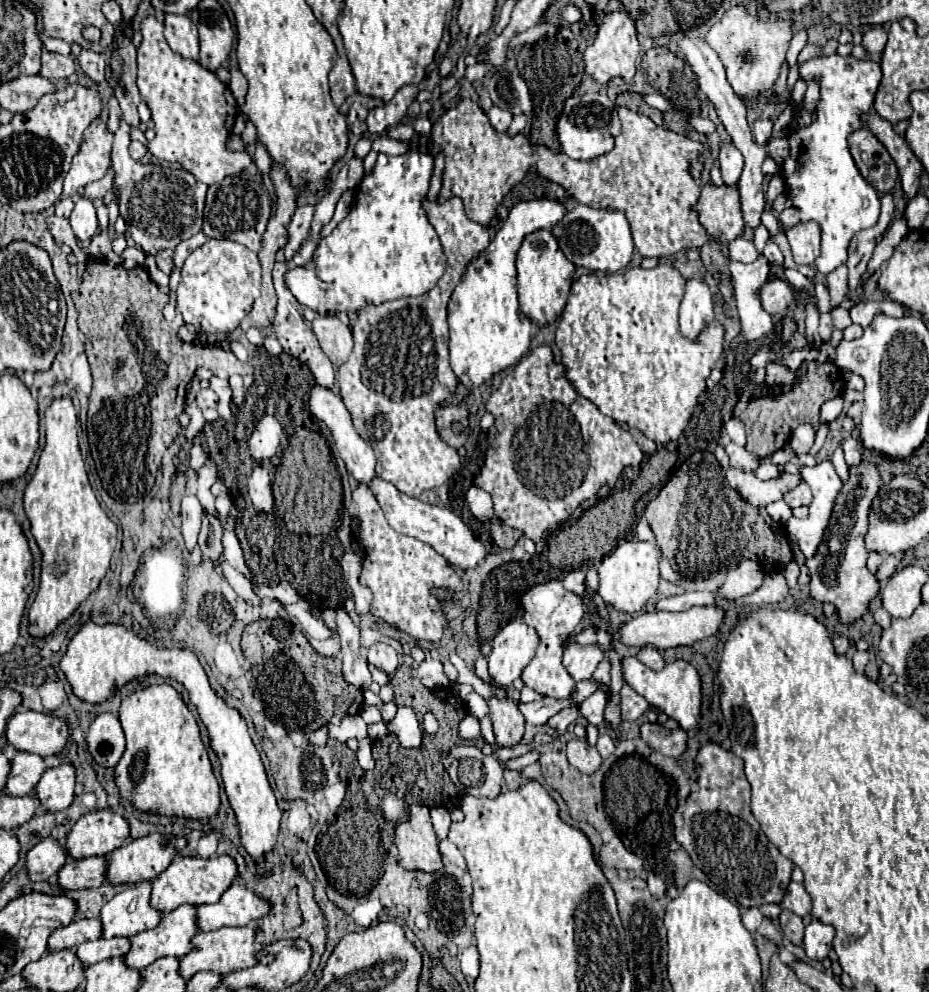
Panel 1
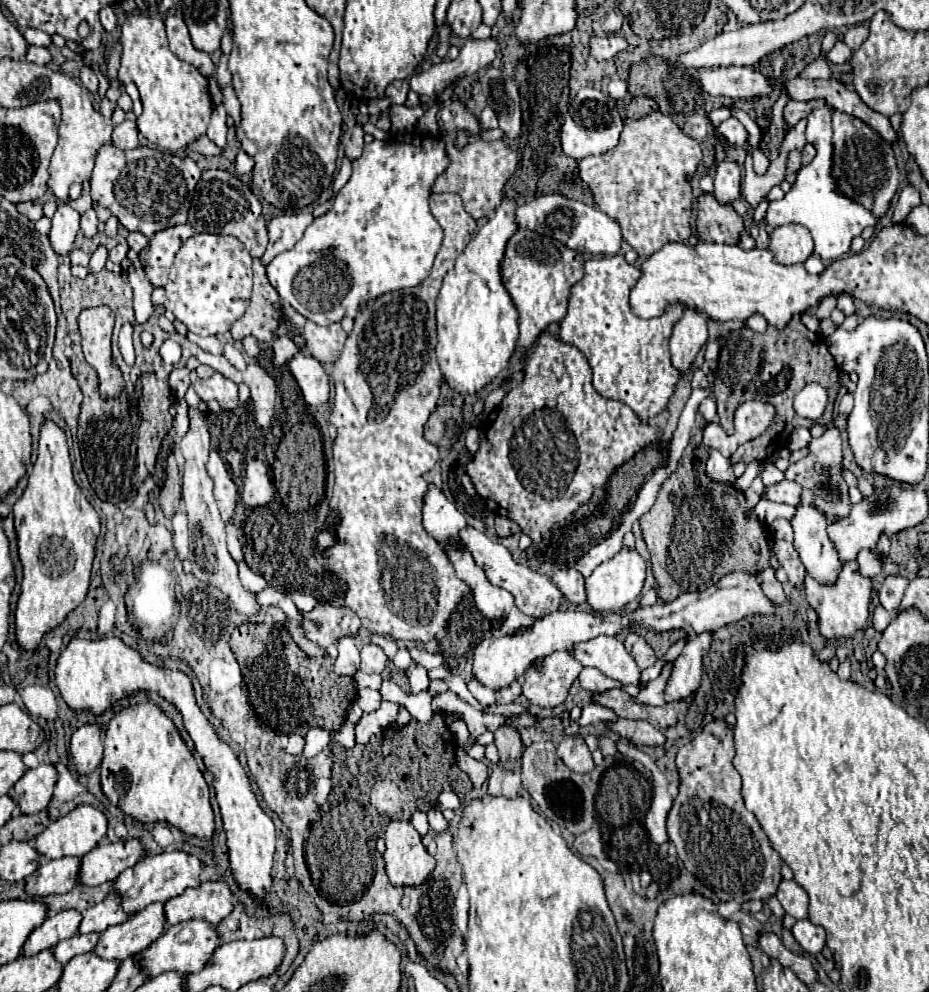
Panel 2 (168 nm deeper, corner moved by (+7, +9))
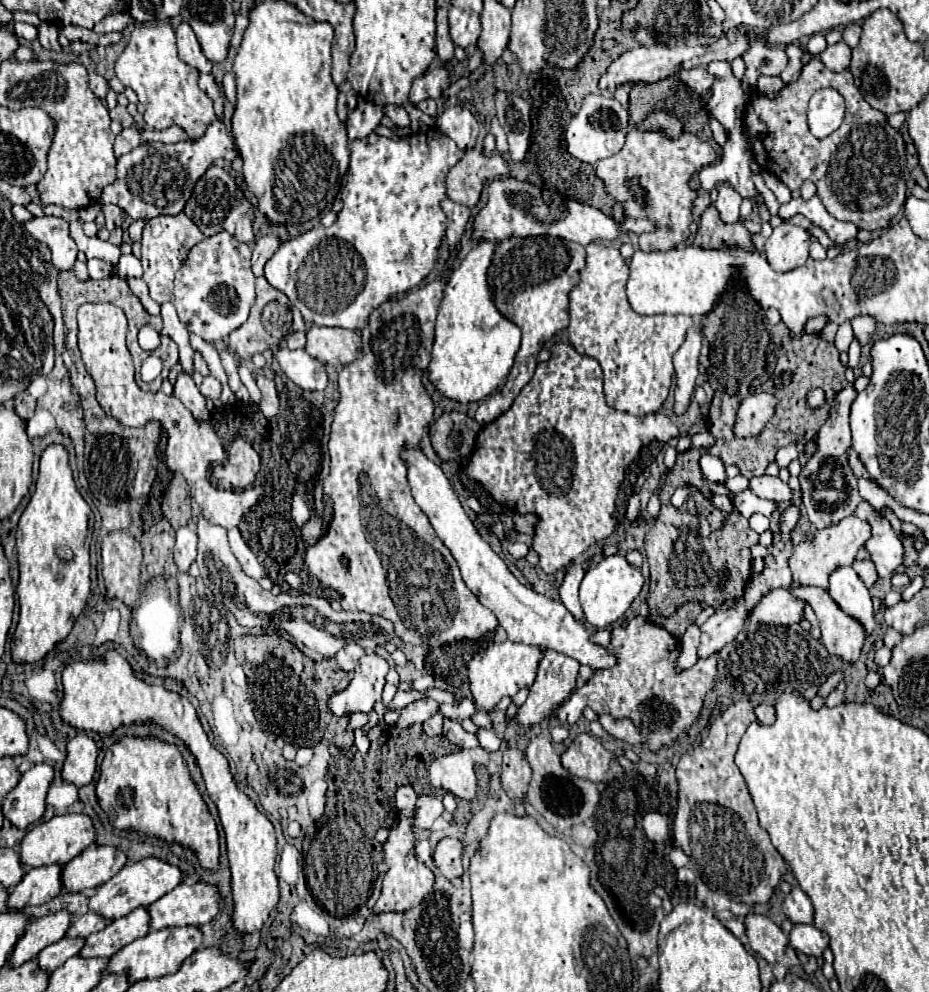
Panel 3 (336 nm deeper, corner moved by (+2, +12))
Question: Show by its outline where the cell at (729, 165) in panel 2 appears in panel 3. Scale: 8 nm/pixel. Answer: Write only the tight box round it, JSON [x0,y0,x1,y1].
[714,186,740,224]

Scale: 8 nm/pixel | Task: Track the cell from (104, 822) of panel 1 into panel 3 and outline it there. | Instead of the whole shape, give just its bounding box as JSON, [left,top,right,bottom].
[20,814,96,870]

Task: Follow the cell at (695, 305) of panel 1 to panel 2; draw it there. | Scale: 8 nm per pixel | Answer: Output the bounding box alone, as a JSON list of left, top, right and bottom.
[671,307,707,371]

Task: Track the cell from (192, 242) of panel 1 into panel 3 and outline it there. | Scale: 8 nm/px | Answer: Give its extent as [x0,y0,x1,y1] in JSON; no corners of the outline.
[142,214,206,304]

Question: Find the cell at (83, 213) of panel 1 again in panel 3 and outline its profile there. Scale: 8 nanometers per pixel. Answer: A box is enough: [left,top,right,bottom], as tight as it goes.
[22,216,76,270]

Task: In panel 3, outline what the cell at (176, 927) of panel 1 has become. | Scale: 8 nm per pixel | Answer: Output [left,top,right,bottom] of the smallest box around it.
[80,908,148,958]

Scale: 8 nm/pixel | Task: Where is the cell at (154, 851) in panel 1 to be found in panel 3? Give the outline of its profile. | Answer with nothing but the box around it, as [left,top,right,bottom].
[62,844,126,892]

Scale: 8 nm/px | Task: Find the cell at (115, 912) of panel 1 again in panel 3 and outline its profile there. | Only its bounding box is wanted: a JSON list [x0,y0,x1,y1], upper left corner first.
[66,912,108,938]

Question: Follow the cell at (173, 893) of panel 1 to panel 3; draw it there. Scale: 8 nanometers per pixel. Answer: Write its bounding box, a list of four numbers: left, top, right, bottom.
[88,858,182,920]

